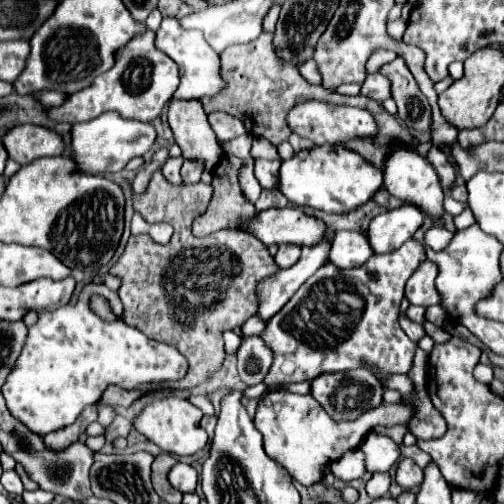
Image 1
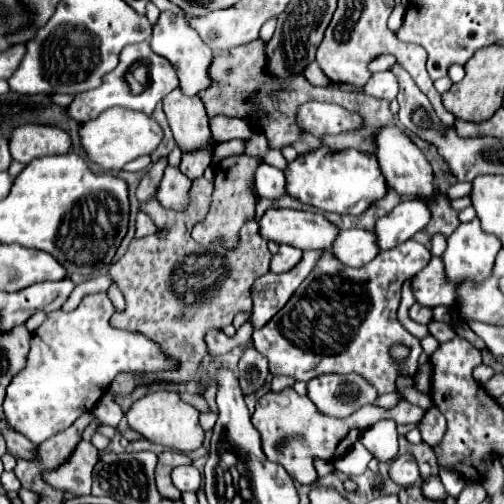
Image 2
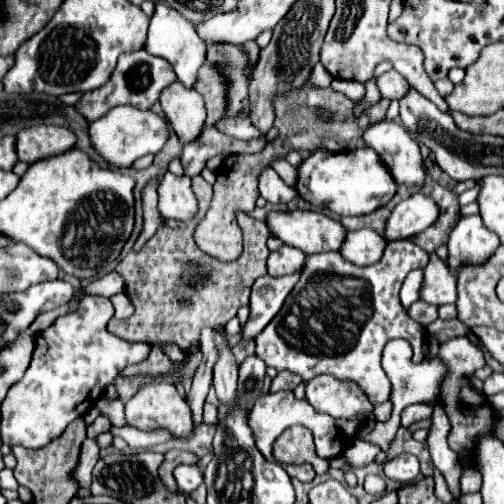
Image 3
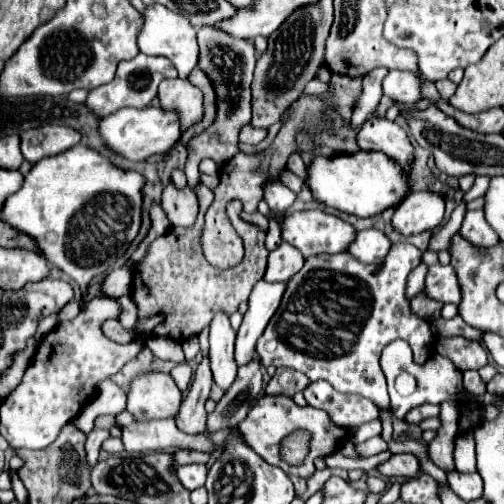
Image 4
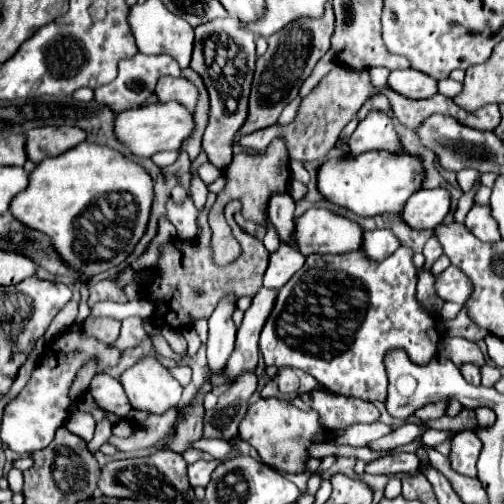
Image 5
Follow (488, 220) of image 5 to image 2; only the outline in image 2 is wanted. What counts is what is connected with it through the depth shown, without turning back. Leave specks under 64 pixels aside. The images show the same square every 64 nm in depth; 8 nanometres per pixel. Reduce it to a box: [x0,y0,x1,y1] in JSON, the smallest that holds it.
[442,220,500,286]

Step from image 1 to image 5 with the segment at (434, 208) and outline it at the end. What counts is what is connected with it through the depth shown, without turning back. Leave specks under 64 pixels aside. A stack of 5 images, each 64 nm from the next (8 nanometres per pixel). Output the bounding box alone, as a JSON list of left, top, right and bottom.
[346,110,402,156]

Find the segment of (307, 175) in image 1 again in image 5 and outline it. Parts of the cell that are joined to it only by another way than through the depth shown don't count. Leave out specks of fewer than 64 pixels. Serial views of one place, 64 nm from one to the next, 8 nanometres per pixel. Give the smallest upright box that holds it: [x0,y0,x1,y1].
[318,150,426,216]

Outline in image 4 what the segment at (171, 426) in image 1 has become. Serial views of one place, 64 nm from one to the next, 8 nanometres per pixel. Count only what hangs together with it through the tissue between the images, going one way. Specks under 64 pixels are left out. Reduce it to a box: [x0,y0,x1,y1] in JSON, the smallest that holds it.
[126,372,182,422]

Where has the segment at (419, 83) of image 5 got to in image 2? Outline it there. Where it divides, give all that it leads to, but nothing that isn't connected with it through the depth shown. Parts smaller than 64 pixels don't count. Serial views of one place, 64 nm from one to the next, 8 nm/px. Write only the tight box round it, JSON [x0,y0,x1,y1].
[364,72,398,100]

